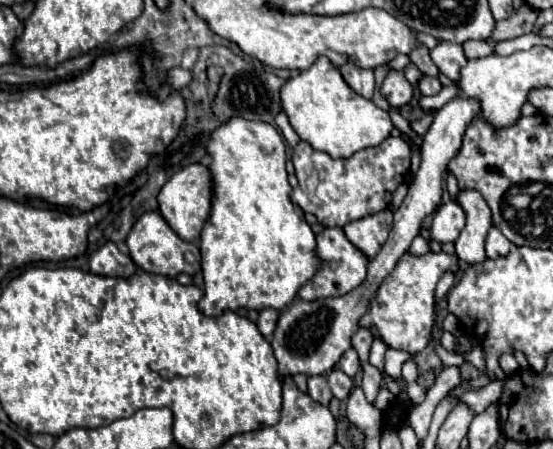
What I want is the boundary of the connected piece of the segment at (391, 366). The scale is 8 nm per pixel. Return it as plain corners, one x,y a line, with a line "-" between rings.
387,349
387,355
385,355
385,373
389,377
393,377
395,381
399,381
401,379
401,365
407,360
409,360
409,353

